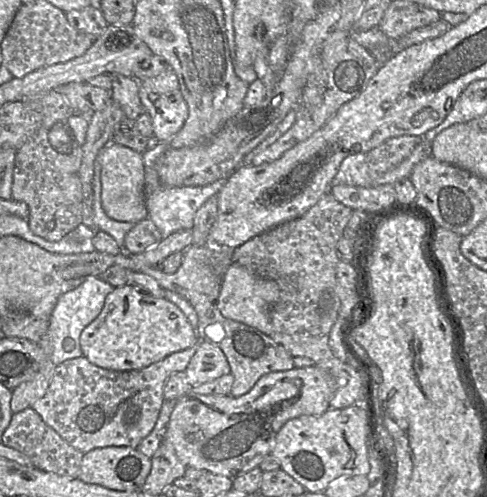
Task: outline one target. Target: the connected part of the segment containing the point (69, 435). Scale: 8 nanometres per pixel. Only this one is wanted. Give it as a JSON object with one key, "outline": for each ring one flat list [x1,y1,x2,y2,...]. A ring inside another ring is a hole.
{"outline":[[197,345,170,354,145,368,113,371,92,364,84,356,69,359,54,368,44,397,31,408,66,442,83,454,109,446,137,448,154,429,164,398,168,377,184,372]]}

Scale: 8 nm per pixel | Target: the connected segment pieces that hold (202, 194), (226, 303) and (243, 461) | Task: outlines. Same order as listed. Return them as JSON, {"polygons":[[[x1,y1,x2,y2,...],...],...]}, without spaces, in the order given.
{"polygons":[[[152,138,149,148,142,153,145,166,145,205,147,218,150,219,158,229,161,238,181,231,192,230,194,217,198,209,211,197,217,196,224,181,206,186,167,187,159,179,156,164,161,155,168,150,164,143,159,143]],[[231,264,221,276,217,306,223,317,255,328,270,337,272,325,269,312,279,296,277,282,258,277,243,266]],[[309,366,265,374,248,393,240,397,188,392,176,400,162,441,172,444,178,459,187,468,206,470,233,479,257,468,263,459,271,454,276,435,287,421,303,415,318,416,325,413,330,408,336,390,336,379,329,372,317,366]]]}

